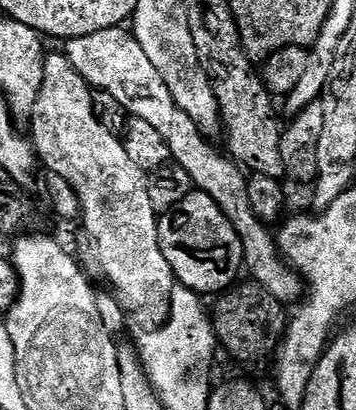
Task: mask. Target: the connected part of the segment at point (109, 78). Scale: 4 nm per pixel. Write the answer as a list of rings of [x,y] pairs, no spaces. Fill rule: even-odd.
[[[114,26],[105,28],[105,32],[68,38],[65,46],[69,64],[73,64],[77,72],[81,72],[88,86],[95,90],[107,90],[109,96],[121,100],[130,117],[145,120],[153,128],[157,128],[165,144],[169,144],[174,165],[185,168],[185,172],[189,172],[191,177],[192,187],[208,194],[219,205],[221,212],[225,212],[229,224],[233,224],[243,245],[246,273],[251,273],[255,277],[252,279],[269,291],[278,302],[290,304],[295,297],[298,299],[301,294],[301,279],[280,254],[276,235],[254,214],[247,191],[248,175],[220,147],[219,151],[212,139],[206,138],[199,131],[199,126],[193,124],[189,116],[185,116],[185,112],[181,112],[165,80],[161,80],[161,72],[153,68],[149,56],[145,56],[141,44],[137,44],[134,33],[123,26]]]

